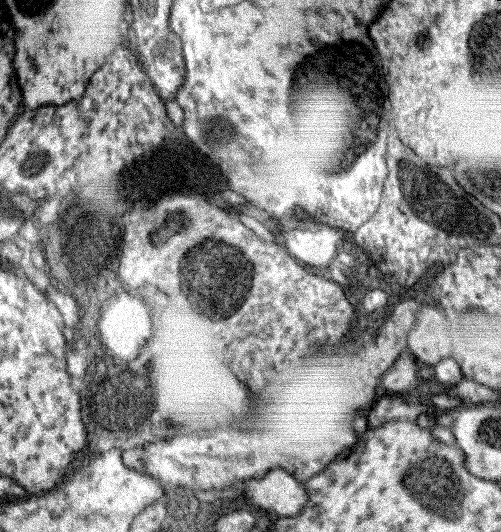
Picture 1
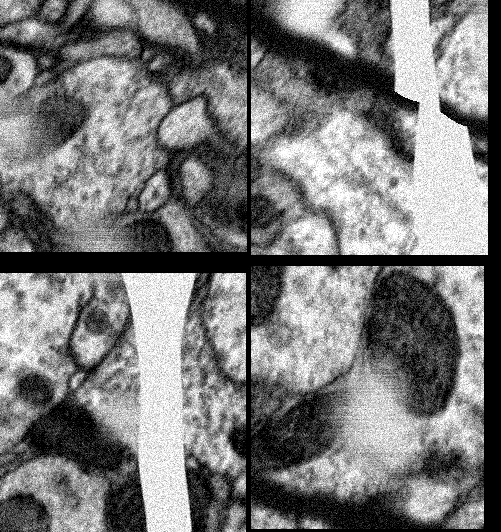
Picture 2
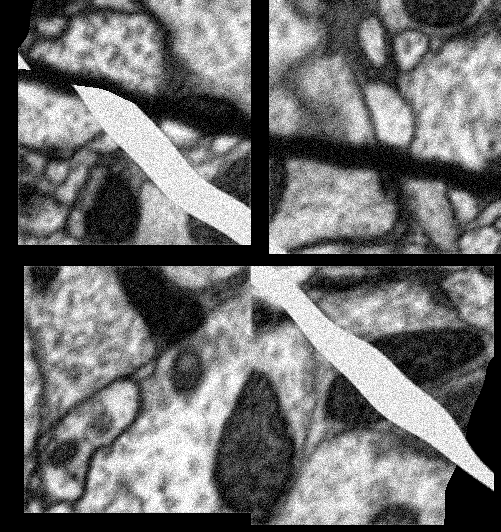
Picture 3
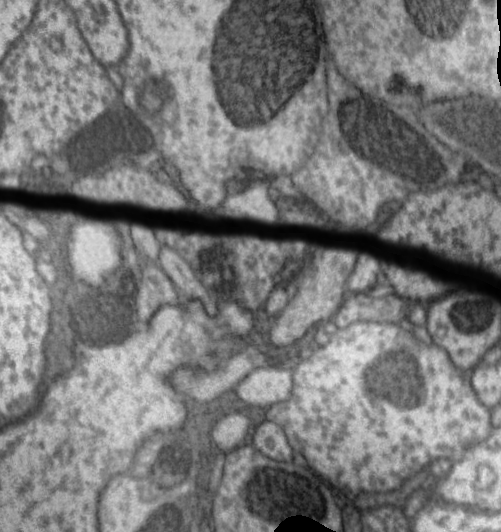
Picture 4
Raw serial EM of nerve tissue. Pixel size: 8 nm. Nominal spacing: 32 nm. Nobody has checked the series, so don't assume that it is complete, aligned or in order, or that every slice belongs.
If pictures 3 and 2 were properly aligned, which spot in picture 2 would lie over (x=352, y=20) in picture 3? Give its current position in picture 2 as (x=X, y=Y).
(x=223, y=187)

